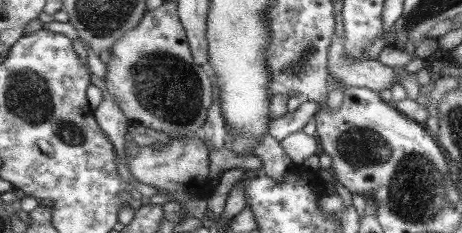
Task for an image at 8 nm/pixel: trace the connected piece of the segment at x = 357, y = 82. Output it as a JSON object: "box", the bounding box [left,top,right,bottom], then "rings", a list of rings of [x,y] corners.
{"box":[328,41,409,93],"rings":[[[336,41],[331,45],[328,70],[331,77],[347,89],[356,86],[369,87],[378,93],[403,82],[409,74],[404,67],[389,68],[377,60],[356,60],[346,54],[345,44]]]}

